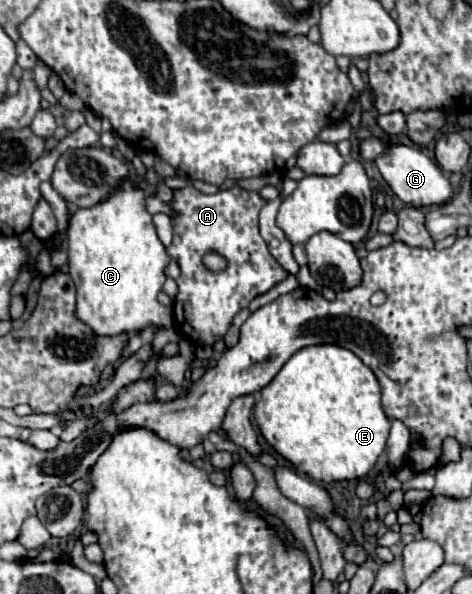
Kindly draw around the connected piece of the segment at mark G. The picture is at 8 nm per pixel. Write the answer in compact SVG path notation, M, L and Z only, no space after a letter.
M387 143L385 151L375 159L375 165L379 167L379 173L389 183L393 193L409 205L421 207L421 205L433 205L433 203L447 203L453 197L453 187L447 175L415 147L407 147L401 143Z

